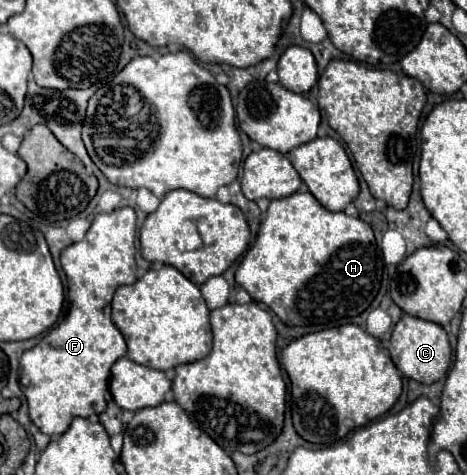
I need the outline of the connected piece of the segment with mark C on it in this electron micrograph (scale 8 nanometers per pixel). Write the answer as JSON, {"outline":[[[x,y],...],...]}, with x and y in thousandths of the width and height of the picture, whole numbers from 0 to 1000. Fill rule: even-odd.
{"outline":[[[863,663],[854,672],[854,680],[846,684],[846,693],[837,701],[833,743],[837,743],[842,764],[867,794],[889,798],[910,811],[949,798],[966,768],[966,726],[961,726],[961,709],[949,697],[949,688],[936,680],[910,676],[910,672],[876,667],[876,663]]]}

